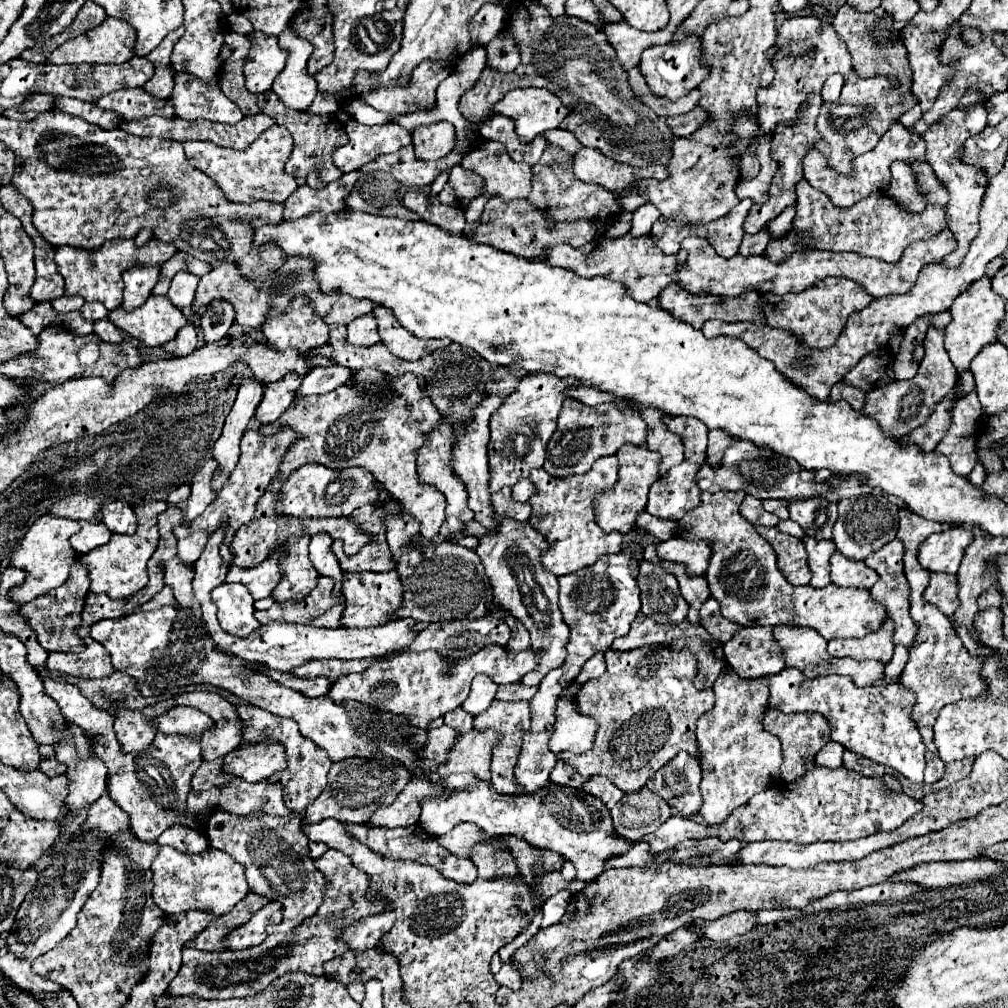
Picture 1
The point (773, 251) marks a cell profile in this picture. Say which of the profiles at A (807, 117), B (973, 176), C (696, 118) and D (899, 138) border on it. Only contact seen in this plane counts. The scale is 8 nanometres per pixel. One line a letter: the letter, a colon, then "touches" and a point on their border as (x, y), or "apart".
A: touches (795, 191)
B: touches (945, 216)
C: apart
D: touches (833, 202)

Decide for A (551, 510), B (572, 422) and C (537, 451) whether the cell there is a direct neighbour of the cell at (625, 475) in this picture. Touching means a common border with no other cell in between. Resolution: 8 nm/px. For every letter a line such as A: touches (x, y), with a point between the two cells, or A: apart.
A: touches (604, 489)
B: touches (631, 443)
C: apart

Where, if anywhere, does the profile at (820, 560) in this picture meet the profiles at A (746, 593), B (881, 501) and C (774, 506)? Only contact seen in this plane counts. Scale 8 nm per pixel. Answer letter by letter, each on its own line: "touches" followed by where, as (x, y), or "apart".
A: touches (819, 587)
B: touches (834, 544)
C: apart

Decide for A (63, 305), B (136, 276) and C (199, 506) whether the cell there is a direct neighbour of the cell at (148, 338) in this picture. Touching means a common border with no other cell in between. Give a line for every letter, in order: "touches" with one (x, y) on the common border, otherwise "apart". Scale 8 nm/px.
A: apart
B: touches (136, 307)
C: apart

